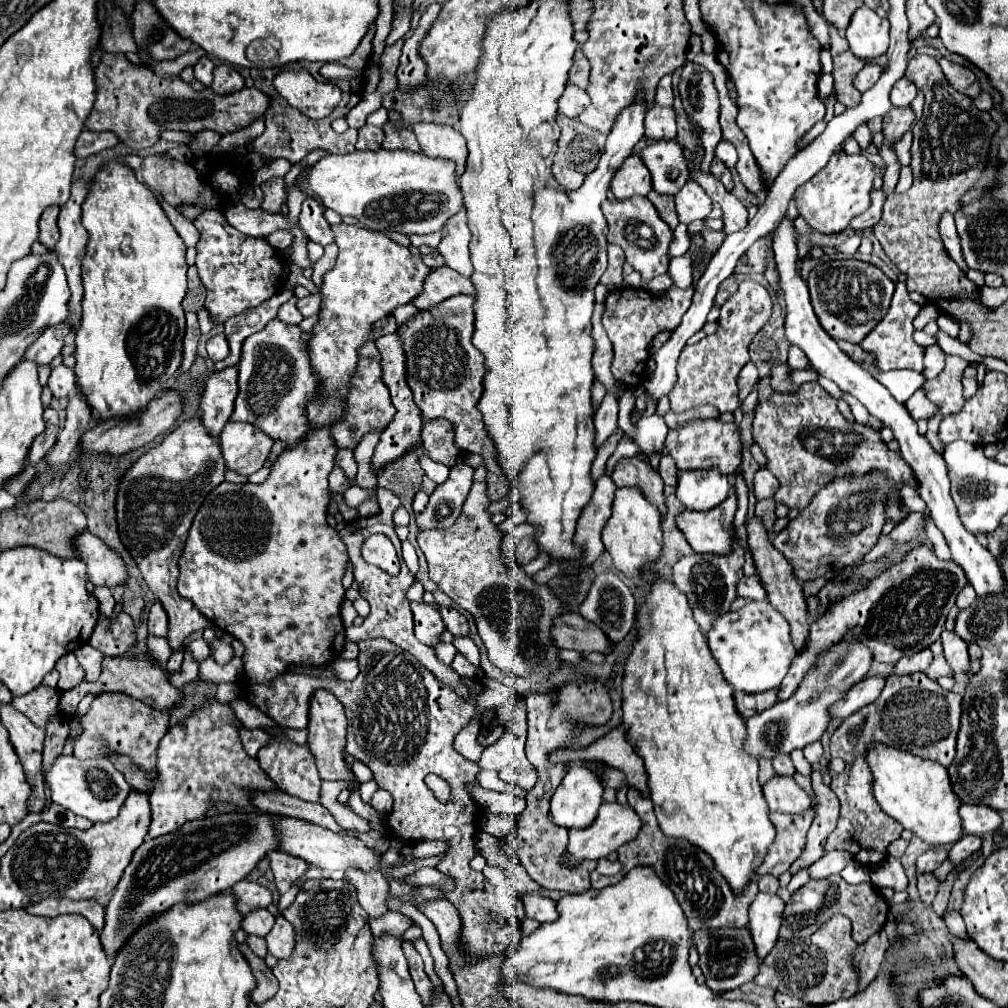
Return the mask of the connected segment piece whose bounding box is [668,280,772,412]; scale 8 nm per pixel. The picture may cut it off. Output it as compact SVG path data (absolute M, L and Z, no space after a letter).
M746 280L738 286L738 292L720 306L718 330L694 346L682 348L678 358L678 380L668 394L672 412L684 412L702 404L710 404L718 408L718 412L734 412L740 406L736 378L750 360L748 346L760 328L768 322L770 312L772 300L762 284Z

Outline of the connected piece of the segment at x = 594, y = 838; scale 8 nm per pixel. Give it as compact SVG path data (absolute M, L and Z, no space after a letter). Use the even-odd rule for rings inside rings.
M604 802L600 806L596 822L592 822L592 826L588 826L584 830L568 830L568 834L570 834L570 842L568 842L570 864L586 860L586 858L590 858L590 860L606 858L610 852L616 852L620 846L624 846L624 842L628 842L628 840L632 842L632 838L636 838L636 832L640 832L640 818L632 810L630 804Z

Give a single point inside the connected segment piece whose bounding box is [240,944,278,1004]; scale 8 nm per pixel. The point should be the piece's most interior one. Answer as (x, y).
(267, 985)

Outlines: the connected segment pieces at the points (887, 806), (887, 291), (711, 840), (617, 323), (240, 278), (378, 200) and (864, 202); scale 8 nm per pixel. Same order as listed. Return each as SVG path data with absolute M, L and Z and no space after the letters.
M872 744L866 758L874 774L874 798L888 816L930 846L952 846L962 838L964 830L958 814L962 802L956 798L947 769L942 764L916 758L884 744Z
M828 260L814 268L808 276L808 290L812 308L822 324L822 328L834 340L862 342L868 330L884 318L894 294L894 282L874 264L862 260Z
M658 580L650 592L650 596L644 600L644 604L638 610L636 616L636 626L638 626L638 642L634 644L634 650L626 662L626 672L624 672L624 700L622 700L622 710L624 710L624 726L626 726L626 740L632 744L634 752L644 760L646 766L646 774L648 774L648 786L652 792L652 802L654 802L654 812L658 818L658 824L662 828L662 832L670 838L688 838L688 842L692 842L692 846L704 850L716 870L726 878L726 882L732 886L732 892L736 896L742 894L742 888L756 876L756 866L760 866L764 854L768 852L768 846L774 842L776 836L776 828L772 826L770 818L768 818L768 804L764 802L764 794L762 794L762 786L758 784L758 762L754 758L750 758L748 754L744 754L742 750L742 740L746 734L744 728L744 718L738 714L736 704L734 704L734 690L732 686L726 686L724 678L720 678L720 666L716 666L716 660L712 658L712 652L708 650L706 644L706 636L700 632L698 624L692 618L692 610L688 606L686 594L682 594L674 584Z
M672 286L668 290L666 298L658 298L648 290L642 288L620 288L612 290L606 296L606 308L602 316L602 324L608 332L608 338L614 346L614 360L612 360L612 374L618 382L626 386L636 386L644 378L646 362L648 362L648 344L650 340L662 332L662 330L674 330L686 310L692 304L692 294L694 288L690 286L688 290L680 290Z
M204 210L200 218L196 218L194 226L200 232L200 242L196 244L196 266L206 288L204 308L210 312L216 324L222 324L228 318L262 304L282 288L284 256L274 250L266 238L242 234L226 222L222 210Z
M376 150L376 152L352 152L344 156L326 156L296 178L296 184L306 198L322 200L324 208L332 208L340 216L354 216L370 230L392 230L402 234L430 234L442 230L446 220L454 216L462 206L462 194L454 176L454 162L442 158L428 158L410 150Z
M844 150L834 154L830 162L794 194L798 216L822 234L836 234L848 228L850 220L870 208L870 192L874 188L874 178L882 176L882 166L870 162L866 154L846 154Z

